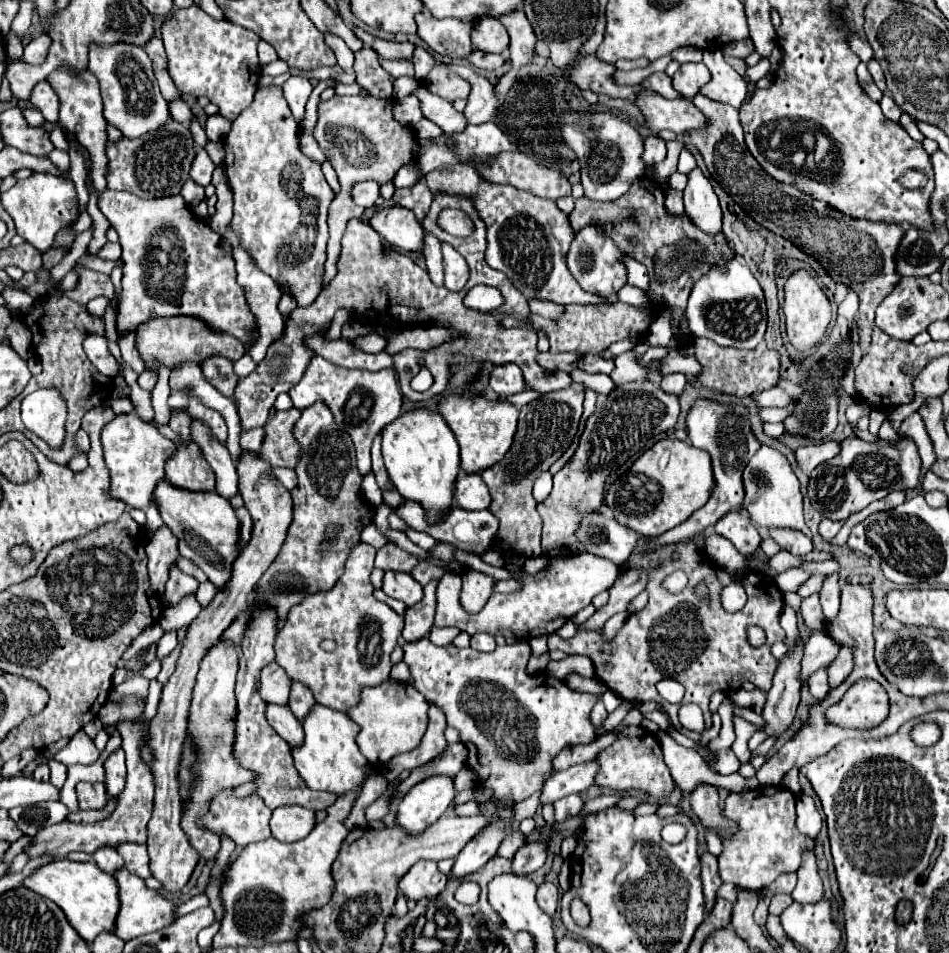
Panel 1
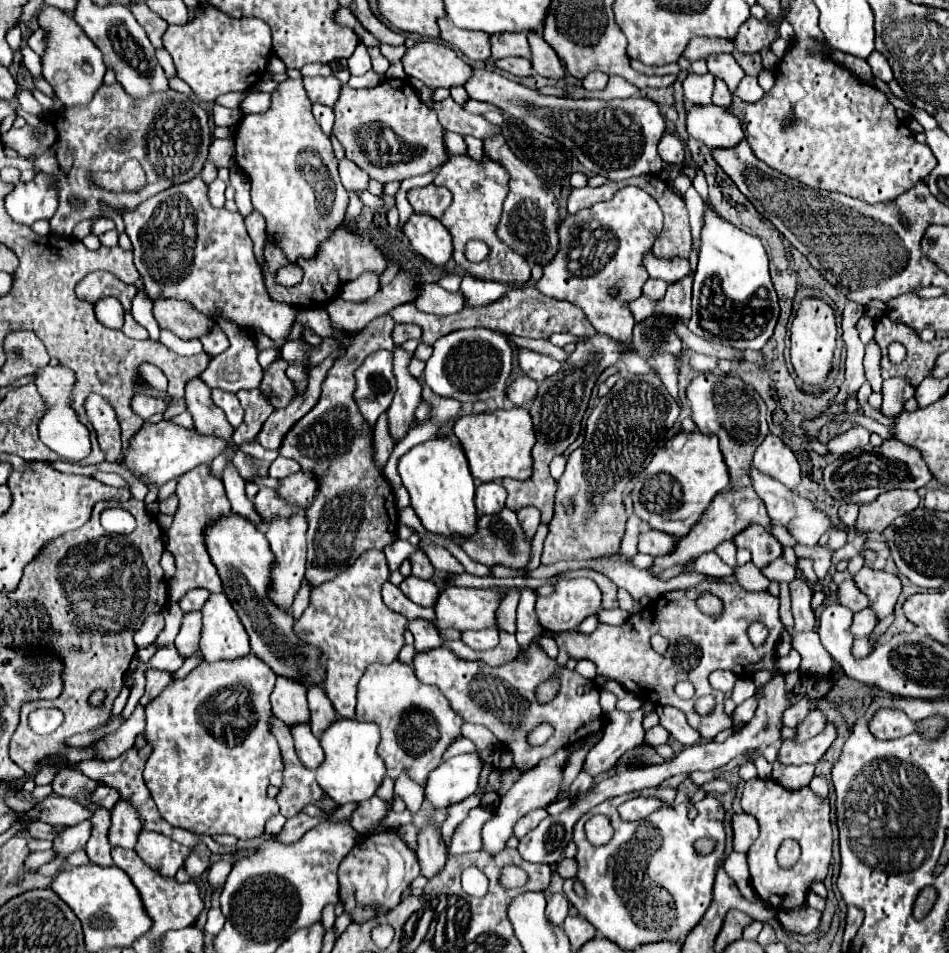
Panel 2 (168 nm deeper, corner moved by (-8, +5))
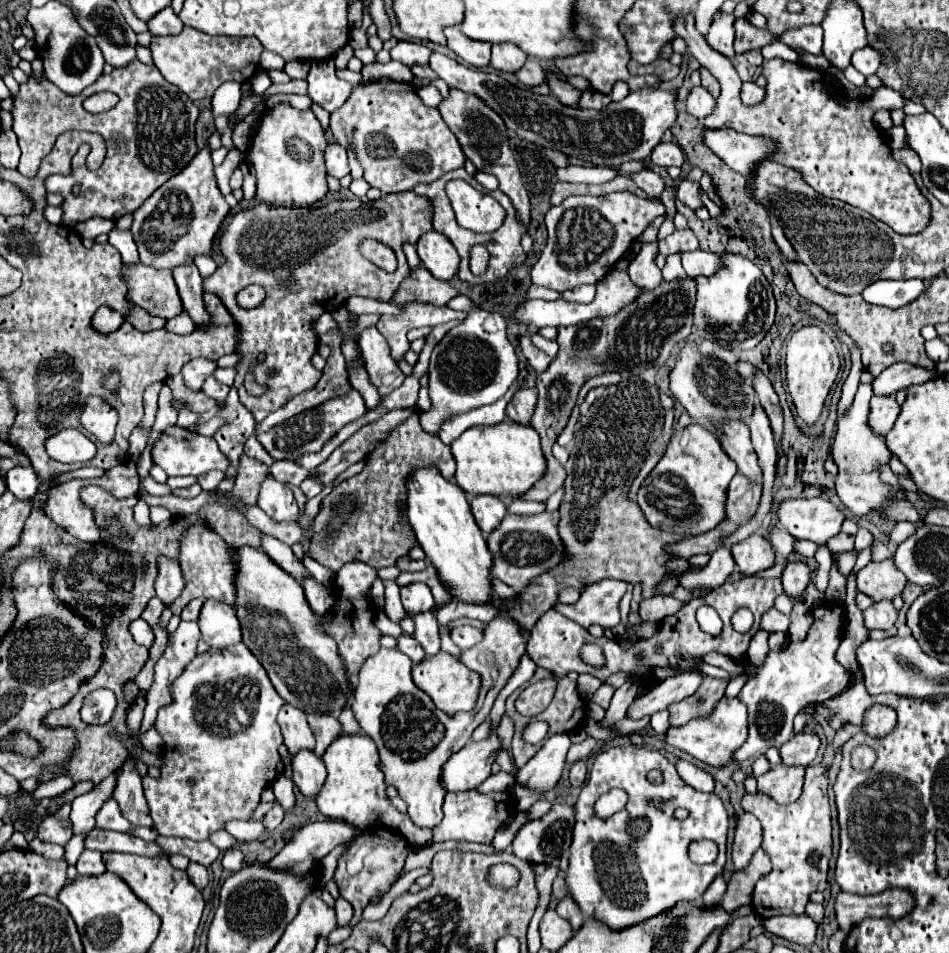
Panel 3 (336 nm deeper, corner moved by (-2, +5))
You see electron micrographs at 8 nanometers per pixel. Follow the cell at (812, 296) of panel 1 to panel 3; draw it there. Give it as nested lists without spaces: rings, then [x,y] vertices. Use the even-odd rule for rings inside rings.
[[[802,326],[800,330],[792,332],[786,344],[786,380],[798,416],[806,424],[814,424],[818,420],[822,404],[836,380],[838,370],[840,370],[838,350],[834,346],[834,340],[828,336],[828,332],[824,332],[818,326]]]

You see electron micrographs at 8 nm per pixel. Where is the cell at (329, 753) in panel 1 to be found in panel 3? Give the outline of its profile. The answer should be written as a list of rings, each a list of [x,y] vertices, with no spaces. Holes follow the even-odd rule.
[[[342,732],[328,746],[322,760],[328,768],[328,778],[316,796],[316,804],[324,816],[332,820],[346,820],[356,828],[368,828],[378,820],[382,820],[384,827],[402,832],[414,848],[424,848],[432,844],[432,830],[414,828],[412,820],[408,820],[407,813],[398,812],[390,806],[390,800],[384,792],[386,790],[384,773],[378,768],[378,750],[372,738],[368,738],[362,732],[354,736],[348,736]]]

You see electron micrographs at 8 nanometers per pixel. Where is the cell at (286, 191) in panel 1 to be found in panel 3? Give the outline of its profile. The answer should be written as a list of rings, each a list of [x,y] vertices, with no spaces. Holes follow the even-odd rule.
[[[288,102],[268,108],[254,130],[248,158],[256,170],[256,200],[270,206],[312,206],[328,194],[328,172],[324,148],[328,146],[324,130],[310,110],[298,110]]]

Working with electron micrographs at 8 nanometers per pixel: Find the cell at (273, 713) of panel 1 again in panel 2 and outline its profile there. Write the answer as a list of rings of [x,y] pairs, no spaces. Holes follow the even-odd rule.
[[[298,724],[296,728],[292,728],[292,736],[294,736],[294,742],[296,742],[298,758],[302,760],[304,768],[316,770],[318,764],[322,764],[322,760],[324,760],[324,752],[322,752],[318,738],[314,738],[314,734],[310,732],[310,726]]]

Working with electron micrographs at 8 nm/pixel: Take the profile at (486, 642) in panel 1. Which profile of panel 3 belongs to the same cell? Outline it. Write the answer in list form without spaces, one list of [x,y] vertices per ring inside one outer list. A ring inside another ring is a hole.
[[[464,624],[464,626],[452,628],[452,630],[450,630],[450,638],[452,638],[452,642],[454,642],[460,650],[466,650],[466,648],[472,648],[472,646],[480,644],[482,638],[484,638],[484,632],[478,630],[478,628],[474,628],[474,626]]]

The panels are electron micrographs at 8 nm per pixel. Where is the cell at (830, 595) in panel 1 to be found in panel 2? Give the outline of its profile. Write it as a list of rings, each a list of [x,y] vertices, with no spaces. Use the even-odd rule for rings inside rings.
[[[846,580],[840,584],[838,598],[840,598],[840,604],[848,606],[852,612],[860,612],[862,608],[866,608],[870,604],[868,598],[858,590],[858,586],[852,580]]]

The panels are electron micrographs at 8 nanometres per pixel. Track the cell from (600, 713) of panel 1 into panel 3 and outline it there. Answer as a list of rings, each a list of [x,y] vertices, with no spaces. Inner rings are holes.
[[[602,684],[602,686],[594,692],[592,702],[600,704],[602,708],[608,708],[608,706],[610,706],[610,700],[612,700],[612,694],[614,694],[614,688],[608,686],[608,684]]]

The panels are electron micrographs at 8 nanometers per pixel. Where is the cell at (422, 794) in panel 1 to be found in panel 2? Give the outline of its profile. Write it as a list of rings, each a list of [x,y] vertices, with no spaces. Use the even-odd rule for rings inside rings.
[[[476,752],[460,754],[442,762],[426,784],[426,800],[434,808],[448,808],[472,796],[480,786],[480,772],[484,762]]]

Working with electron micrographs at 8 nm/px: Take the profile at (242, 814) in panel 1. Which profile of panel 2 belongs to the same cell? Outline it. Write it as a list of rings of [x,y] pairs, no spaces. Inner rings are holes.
[[[252,652],[248,656],[242,656],[242,660],[220,660],[218,664],[206,664],[202,662],[200,666],[196,666],[184,680],[174,680],[170,682],[160,696],[156,696],[148,706],[146,706],[146,740],[154,746],[148,762],[146,762],[146,768],[144,768],[144,782],[160,810],[160,816],[176,826],[176,828],[184,828],[184,830],[190,830],[190,832],[196,832],[196,834],[210,834],[210,836],[216,836],[216,834],[232,834],[240,840],[252,840],[252,838],[260,838],[264,836],[264,824],[268,818],[276,816],[278,814],[278,804],[274,798],[268,798],[266,790],[268,790],[268,784],[270,784],[270,774],[272,772],[278,772],[282,770],[282,752],[278,748],[278,742],[276,742],[276,736],[270,732],[270,724],[266,724],[266,716],[272,716],[272,710],[270,710],[270,694],[274,690],[274,680],[276,680],[276,674],[270,672],[270,668],[266,664],[262,664],[262,660],[258,660],[258,656],[254,656]]]

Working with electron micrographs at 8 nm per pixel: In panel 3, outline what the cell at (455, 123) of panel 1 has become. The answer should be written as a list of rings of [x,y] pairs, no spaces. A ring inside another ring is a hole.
[[[477,171],[475,178],[488,191],[497,190],[499,187],[499,182],[493,175]]]

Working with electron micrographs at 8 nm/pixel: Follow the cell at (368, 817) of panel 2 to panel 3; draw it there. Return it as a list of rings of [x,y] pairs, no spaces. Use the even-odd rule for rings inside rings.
[[[324,820],[302,826],[294,838],[270,860],[274,868],[288,868],[292,872],[308,872],[312,862],[322,860],[336,844],[354,836],[354,826],[342,820]]]

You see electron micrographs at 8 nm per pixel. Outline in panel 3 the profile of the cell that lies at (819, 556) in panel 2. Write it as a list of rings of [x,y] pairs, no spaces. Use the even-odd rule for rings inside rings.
[[[848,552],[848,554],[832,554],[832,560],[836,562],[836,566],[838,566],[838,570],[840,570],[840,574],[844,574],[844,576],[848,576],[850,574],[850,570],[854,568],[854,562],[856,562],[856,554],[852,554],[852,552]]]

